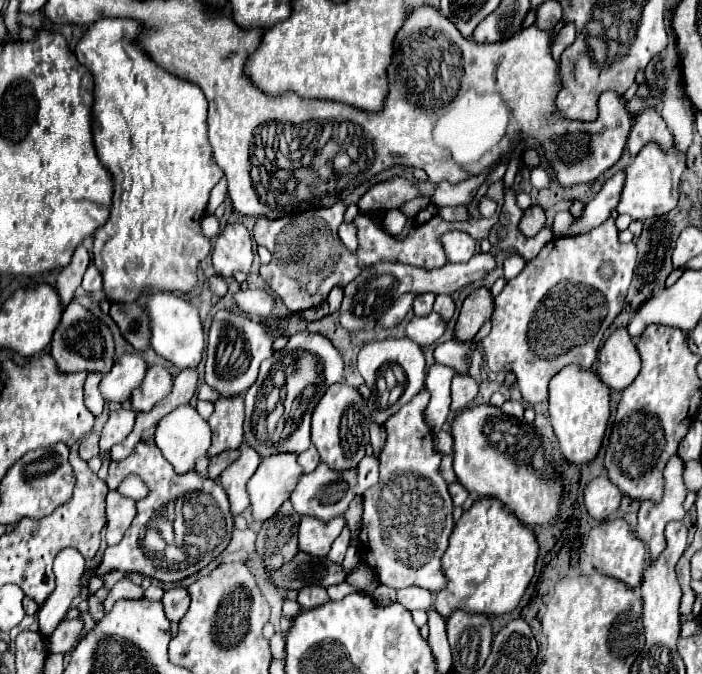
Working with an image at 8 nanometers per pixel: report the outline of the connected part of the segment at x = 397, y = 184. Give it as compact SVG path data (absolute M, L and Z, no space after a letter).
M393 176L391 180L379 182L373 188L369 188L361 196L357 206L365 212L379 210L379 208L393 210L393 208L399 208L403 202L409 202L417 196L419 196L419 186L415 182L401 176Z

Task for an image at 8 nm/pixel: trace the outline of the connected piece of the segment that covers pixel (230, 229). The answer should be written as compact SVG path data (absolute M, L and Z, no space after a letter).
M231 222L217 236L213 244L213 268L221 278L231 278L235 270L249 272L253 262L253 248L247 228L241 222Z

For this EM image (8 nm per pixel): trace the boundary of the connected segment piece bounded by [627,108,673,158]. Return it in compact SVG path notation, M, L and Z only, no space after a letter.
M647 108L633 118L633 128L629 132L627 142L631 158L649 142L661 144L663 150L669 150L673 146L673 134L655 108Z

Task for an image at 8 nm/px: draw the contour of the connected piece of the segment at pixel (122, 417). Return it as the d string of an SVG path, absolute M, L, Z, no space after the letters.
M133 410L111 412L109 420L101 430L101 450L109 452L115 444L123 442L123 438L127 438L127 434L133 430L133 422L135 422Z

